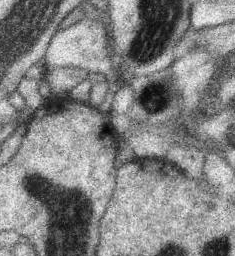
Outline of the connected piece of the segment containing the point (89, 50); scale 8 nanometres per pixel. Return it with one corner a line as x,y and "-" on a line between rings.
84,17
65,29
59,29
51,38
41,64
47,67
68,67
87,73
101,73
107,77
112,74
111,55
107,52
108,26
105,21
95,21

